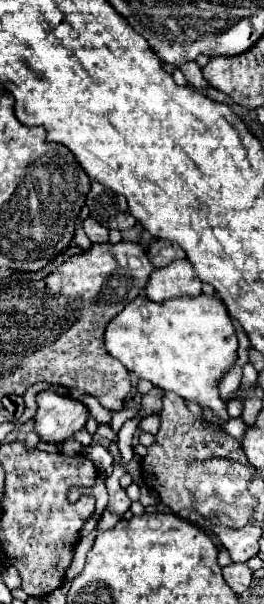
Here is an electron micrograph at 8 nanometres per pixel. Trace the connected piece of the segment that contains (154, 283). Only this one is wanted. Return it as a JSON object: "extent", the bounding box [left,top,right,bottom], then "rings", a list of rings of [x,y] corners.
{"extent":[145,259,201,301],"rings":[[[183,259],[167,265],[165,269],[153,271],[145,287],[145,295],[151,301],[165,301],[181,295],[197,297],[201,295],[201,281],[195,277],[191,263]]]}

